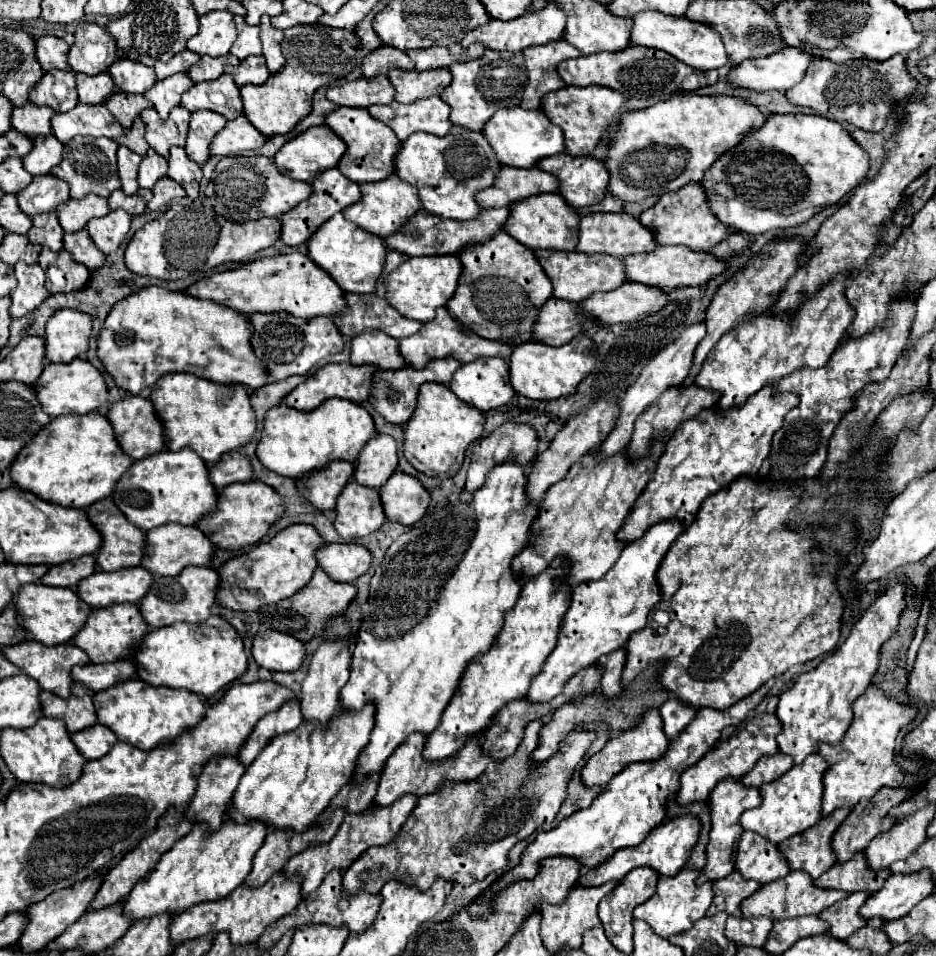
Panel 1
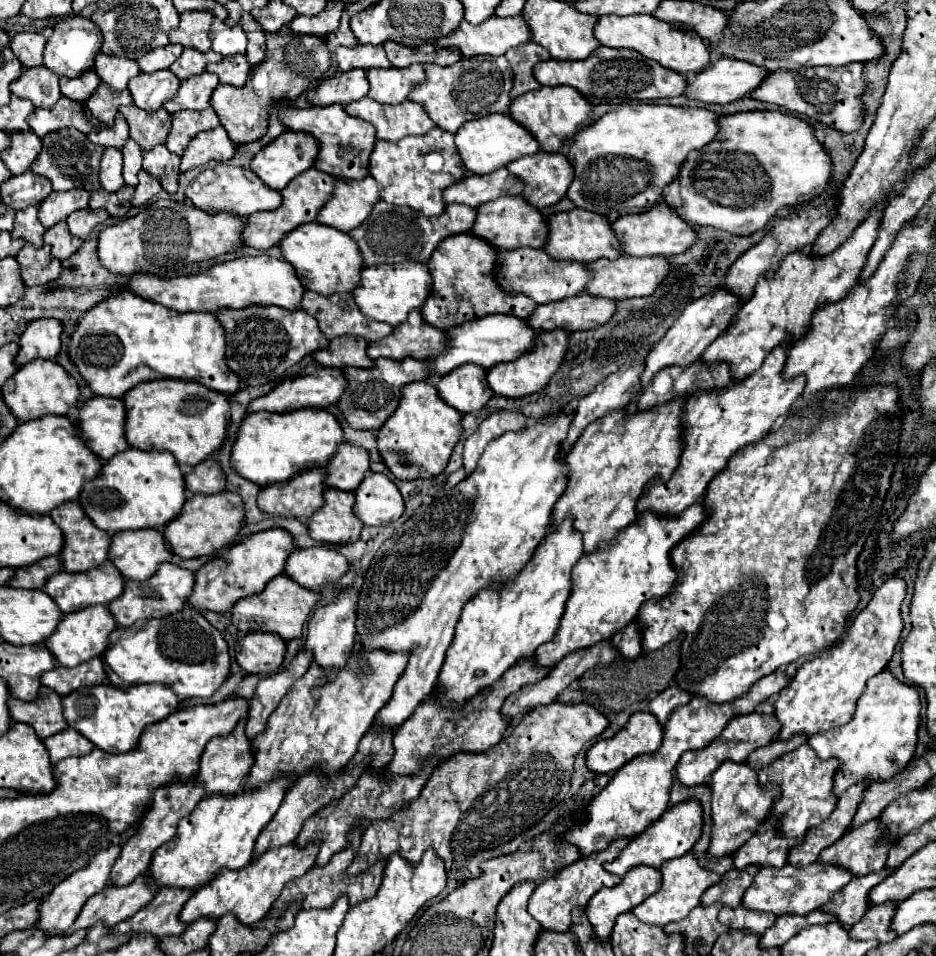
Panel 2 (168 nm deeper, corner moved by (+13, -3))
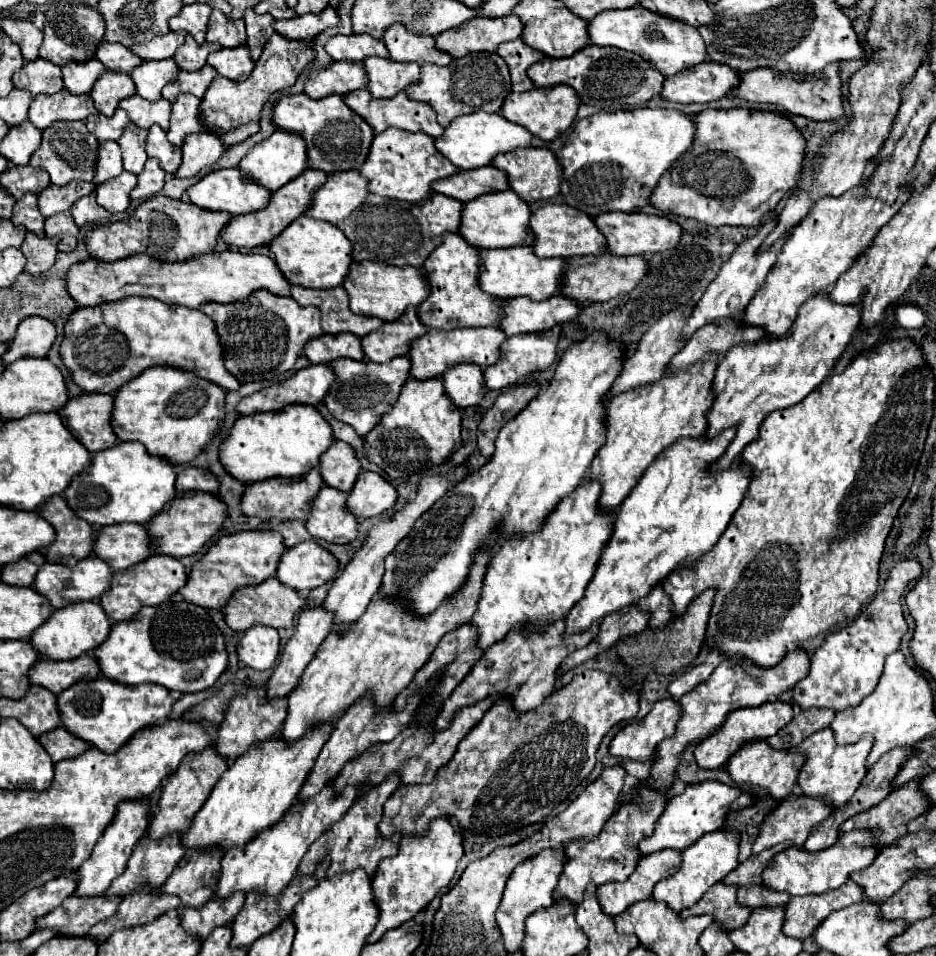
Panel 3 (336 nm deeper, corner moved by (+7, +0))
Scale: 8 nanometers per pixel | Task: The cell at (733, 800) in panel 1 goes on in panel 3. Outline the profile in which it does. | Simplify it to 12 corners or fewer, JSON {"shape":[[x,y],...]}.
{"shape":[[747,743],[731,755],[737,785],[761,785],[775,803],[789,797],[803,755]]}

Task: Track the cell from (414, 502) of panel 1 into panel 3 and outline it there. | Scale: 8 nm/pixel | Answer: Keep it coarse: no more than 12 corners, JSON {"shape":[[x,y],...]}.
{"shape":[[363,471],[347,507],[359,521],[393,509],[397,489]]}

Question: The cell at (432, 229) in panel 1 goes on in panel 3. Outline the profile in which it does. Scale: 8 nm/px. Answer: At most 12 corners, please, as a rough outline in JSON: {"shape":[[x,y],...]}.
{"shape":[[367,203],[337,227],[355,261],[421,267],[463,203]]}

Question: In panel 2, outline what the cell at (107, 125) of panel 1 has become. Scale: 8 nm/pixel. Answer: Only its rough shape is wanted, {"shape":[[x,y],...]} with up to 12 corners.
{"shape":[[61,98],[35,108],[29,128],[45,134],[73,126],[89,134],[99,126],[85,104]]}

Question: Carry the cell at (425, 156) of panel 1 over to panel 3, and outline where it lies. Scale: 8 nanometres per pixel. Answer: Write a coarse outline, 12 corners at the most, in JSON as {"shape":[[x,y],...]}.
{"shape":[[423,131],[375,135],[369,191],[423,203],[459,173]]}

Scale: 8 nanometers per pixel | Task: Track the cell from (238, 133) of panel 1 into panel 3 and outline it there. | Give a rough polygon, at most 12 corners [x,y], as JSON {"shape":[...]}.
{"shape":[[191,133],[177,177],[195,177],[223,155],[217,133]]}

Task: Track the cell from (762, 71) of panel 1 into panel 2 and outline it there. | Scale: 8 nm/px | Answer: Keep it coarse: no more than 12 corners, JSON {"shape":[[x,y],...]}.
{"shape":[[717,60],[687,74],[685,96],[729,104],[749,96],[765,70]]}

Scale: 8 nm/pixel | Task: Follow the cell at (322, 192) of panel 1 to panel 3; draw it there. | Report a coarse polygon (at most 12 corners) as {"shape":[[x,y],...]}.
{"shape":[[307,169],[271,193],[265,209],[237,215],[221,239],[269,245],[301,217],[327,173]]}

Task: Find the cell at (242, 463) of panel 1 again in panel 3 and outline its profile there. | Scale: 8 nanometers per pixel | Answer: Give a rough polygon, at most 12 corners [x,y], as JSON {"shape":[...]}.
{"shape":[[185,467],[177,491],[219,491],[219,479],[203,467]]}

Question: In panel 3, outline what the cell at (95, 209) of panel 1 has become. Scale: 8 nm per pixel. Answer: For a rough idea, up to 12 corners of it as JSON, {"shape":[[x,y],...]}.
{"shape":[[71,181],[39,193],[43,217],[69,211],[95,185]]}

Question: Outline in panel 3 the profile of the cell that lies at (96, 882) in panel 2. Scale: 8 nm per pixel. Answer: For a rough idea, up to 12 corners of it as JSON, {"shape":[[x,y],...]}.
{"shape":[[149,801],[121,803],[77,871],[75,897],[107,891],[143,837]]}

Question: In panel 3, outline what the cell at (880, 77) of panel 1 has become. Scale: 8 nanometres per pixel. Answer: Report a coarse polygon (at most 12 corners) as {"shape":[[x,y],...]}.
{"shape":[[839,63],[755,69],[733,95],[817,121],[843,117]]}

